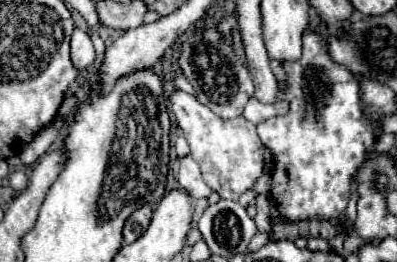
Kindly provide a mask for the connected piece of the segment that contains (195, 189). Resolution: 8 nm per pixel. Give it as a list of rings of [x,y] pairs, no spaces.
[[[183,157],[181,159],[181,167],[179,167],[179,175],[177,181],[181,185],[181,189],[189,191],[193,199],[201,199],[201,197],[209,197],[211,189],[209,185],[203,181],[201,177],[201,169],[199,165],[193,161],[193,157]]]

